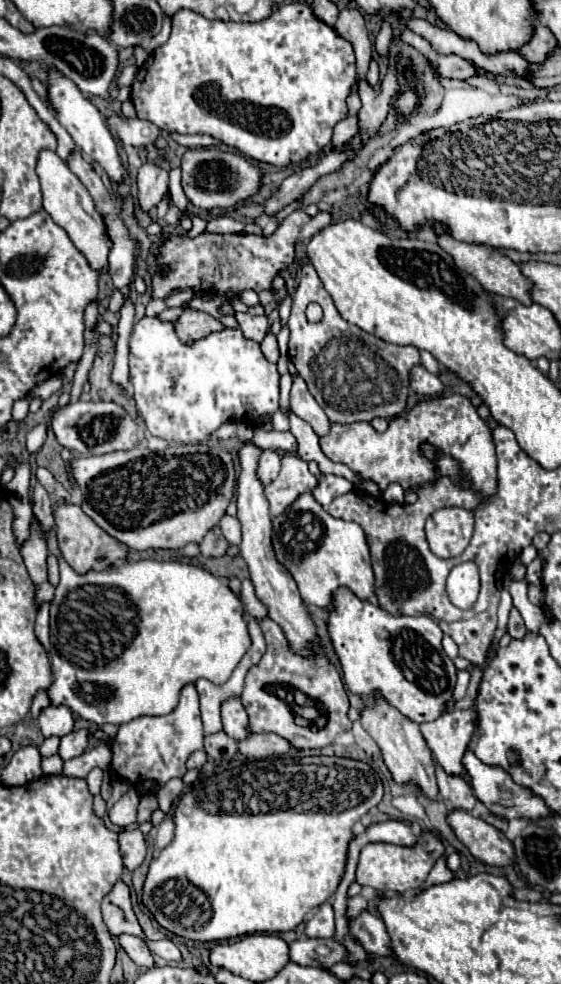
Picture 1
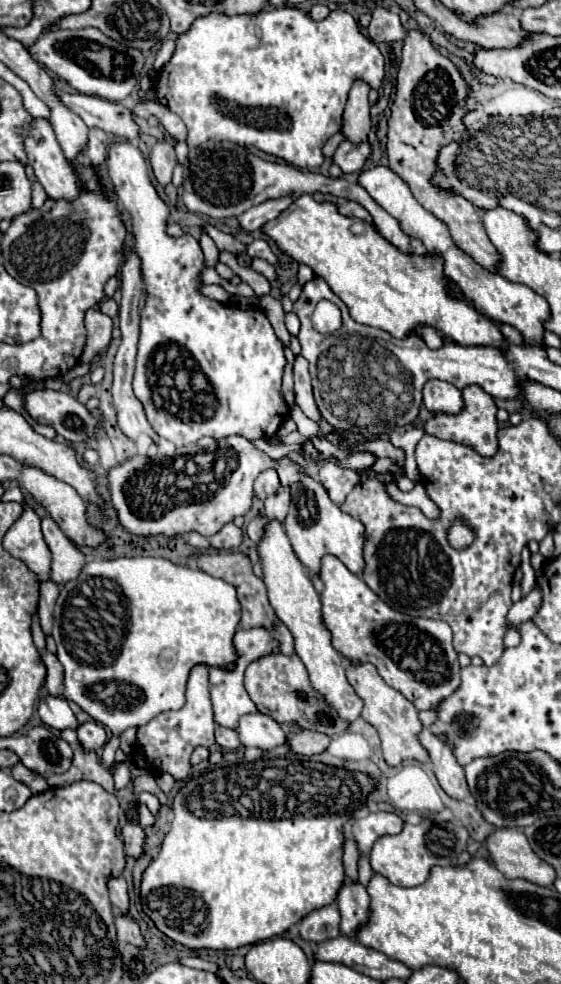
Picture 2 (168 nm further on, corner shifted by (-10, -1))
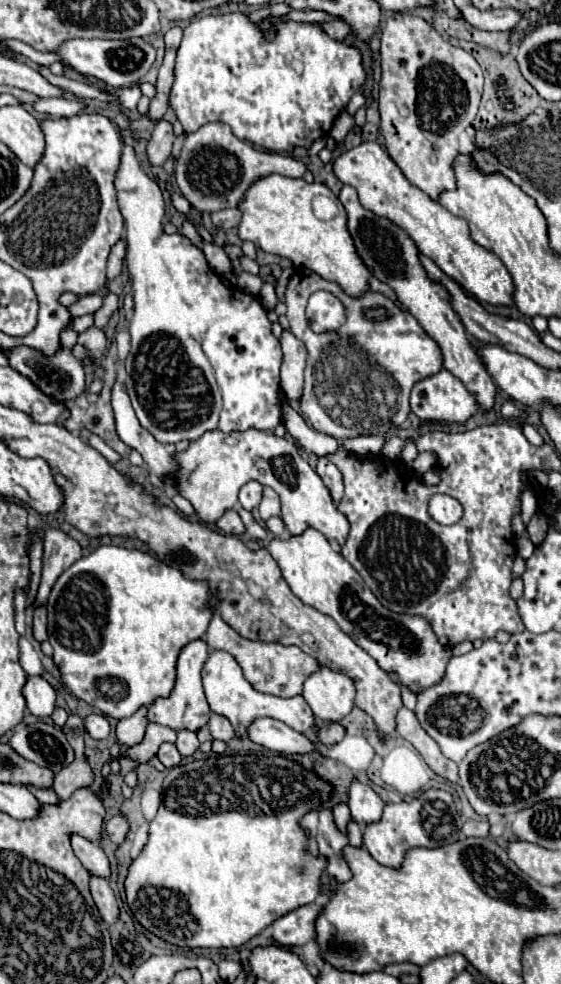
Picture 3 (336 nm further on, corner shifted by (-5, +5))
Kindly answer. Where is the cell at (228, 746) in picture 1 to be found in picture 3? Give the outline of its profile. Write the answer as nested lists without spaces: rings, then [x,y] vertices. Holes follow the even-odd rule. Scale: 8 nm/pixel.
[[[211,714],[209,730],[211,730],[211,736],[213,736],[215,740],[223,740],[223,742],[227,742],[227,740],[231,740],[231,738],[235,736],[231,722],[229,722],[227,718],[219,716],[219,714]]]

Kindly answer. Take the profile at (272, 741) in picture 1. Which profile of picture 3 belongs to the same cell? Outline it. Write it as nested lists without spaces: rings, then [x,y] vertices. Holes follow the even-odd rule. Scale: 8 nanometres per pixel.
[[[327,724],[317,730],[317,738],[321,744],[337,744],[343,736],[345,736],[345,730],[339,724]]]

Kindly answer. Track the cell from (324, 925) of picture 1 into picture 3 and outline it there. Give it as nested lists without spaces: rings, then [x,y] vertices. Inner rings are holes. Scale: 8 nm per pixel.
[[[323,904],[301,906],[281,918],[273,926],[273,940],[281,946],[303,946],[307,940],[315,938],[315,914],[323,910]]]

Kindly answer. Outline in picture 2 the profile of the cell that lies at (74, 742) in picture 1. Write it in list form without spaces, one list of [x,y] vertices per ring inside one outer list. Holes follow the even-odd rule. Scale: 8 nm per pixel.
[[[94,720],[80,724],[76,732],[78,732],[80,744],[82,744],[86,750],[98,750],[98,748],[102,748],[102,746],[106,744],[106,740],[108,740],[106,730],[104,730],[98,722],[94,722]]]

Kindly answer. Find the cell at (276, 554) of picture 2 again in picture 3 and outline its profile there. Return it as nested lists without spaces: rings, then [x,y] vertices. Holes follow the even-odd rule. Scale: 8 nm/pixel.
[[[321,664],[319,670],[305,680],[303,698],[317,718],[337,722],[353,708],[355,684],[341,670],[331,670]]]

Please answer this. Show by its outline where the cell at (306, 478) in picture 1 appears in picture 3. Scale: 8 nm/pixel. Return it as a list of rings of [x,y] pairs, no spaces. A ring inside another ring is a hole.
[[[271,488],[263,490],[263,500],[259,504],[259,512],[261,512],[263,520],[267,520],[271,516],[281,516],[281,504],[279,504],[279,496],[275,494],[275,490],[271,490]]]

